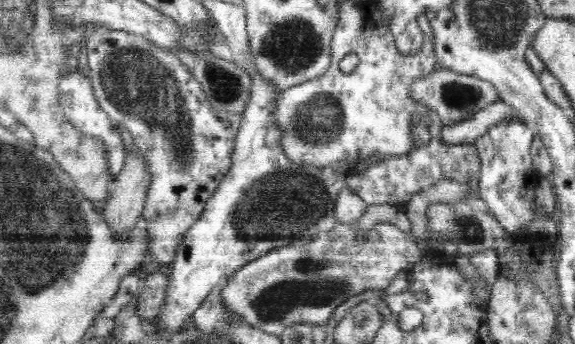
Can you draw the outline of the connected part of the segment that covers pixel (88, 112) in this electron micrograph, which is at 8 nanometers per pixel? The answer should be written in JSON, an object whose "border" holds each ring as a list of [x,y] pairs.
{"border":[[[78,68],[66,71],[65,74],[60,76],[58,90],[60,107],[67,121],[81,134],[93,136],[93,138],[97,138],[97,140],[103,144],[105,154],[107,154],[105,159],[107,162],[108,174],[111,176],[113,182],[116,176],[120,174],[120,170],[124,168],[124,160],[126,158],[122,134],[116,131],[118,126],[111,121],[107,112],[104,112],[104,110],[100,108],[88,74],[86,71],[82,71]]]}

